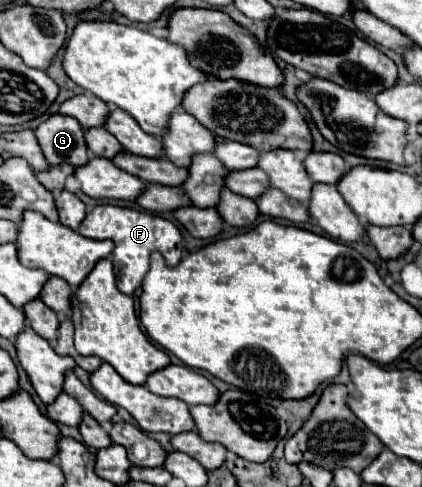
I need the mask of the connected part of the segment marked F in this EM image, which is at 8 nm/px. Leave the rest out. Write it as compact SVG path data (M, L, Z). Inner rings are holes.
M110 204L96 206L92 212L86 214L78 232L92 240L110 238L116 244L110 258L114 264L118 290L128 296L142 284L142 278L146 276L148 260L150 260L152 252L160 252L168 266L176 266L182 260L182 252L184 252L182 234L170 220L166 220L158 214L134 210L134 208L120 208L120 206L110 206Z

